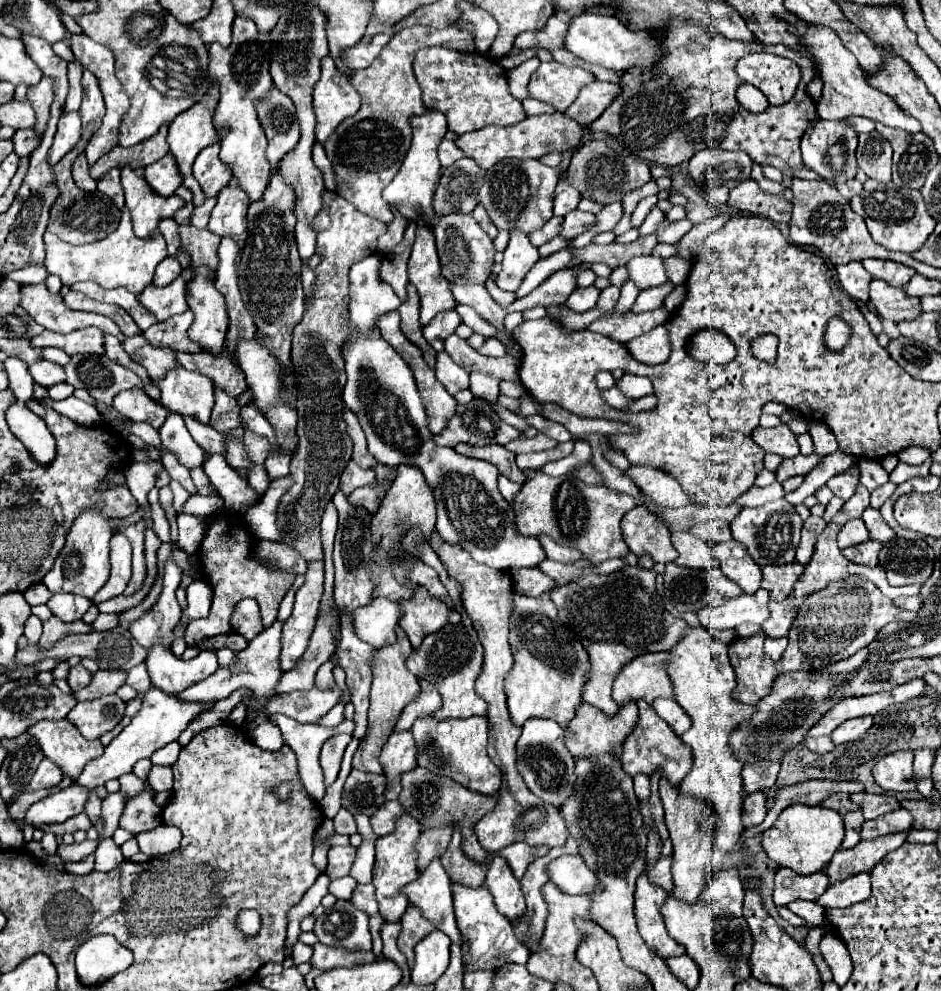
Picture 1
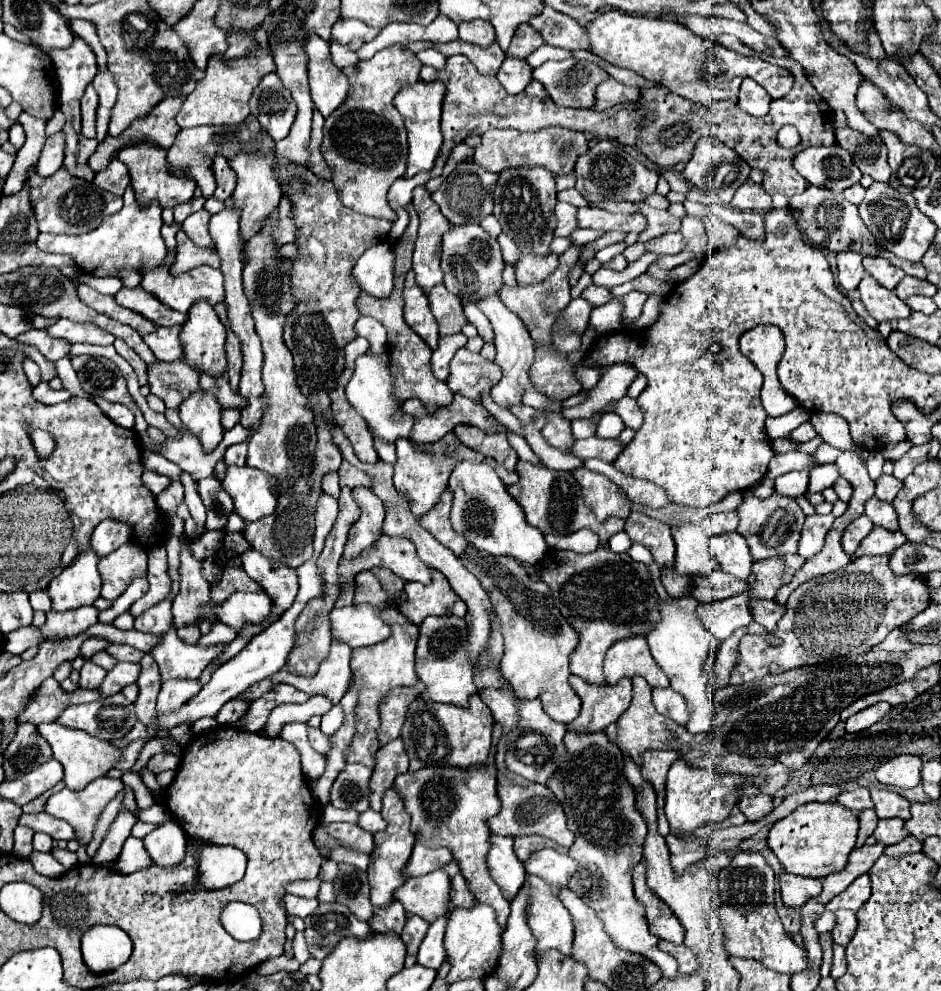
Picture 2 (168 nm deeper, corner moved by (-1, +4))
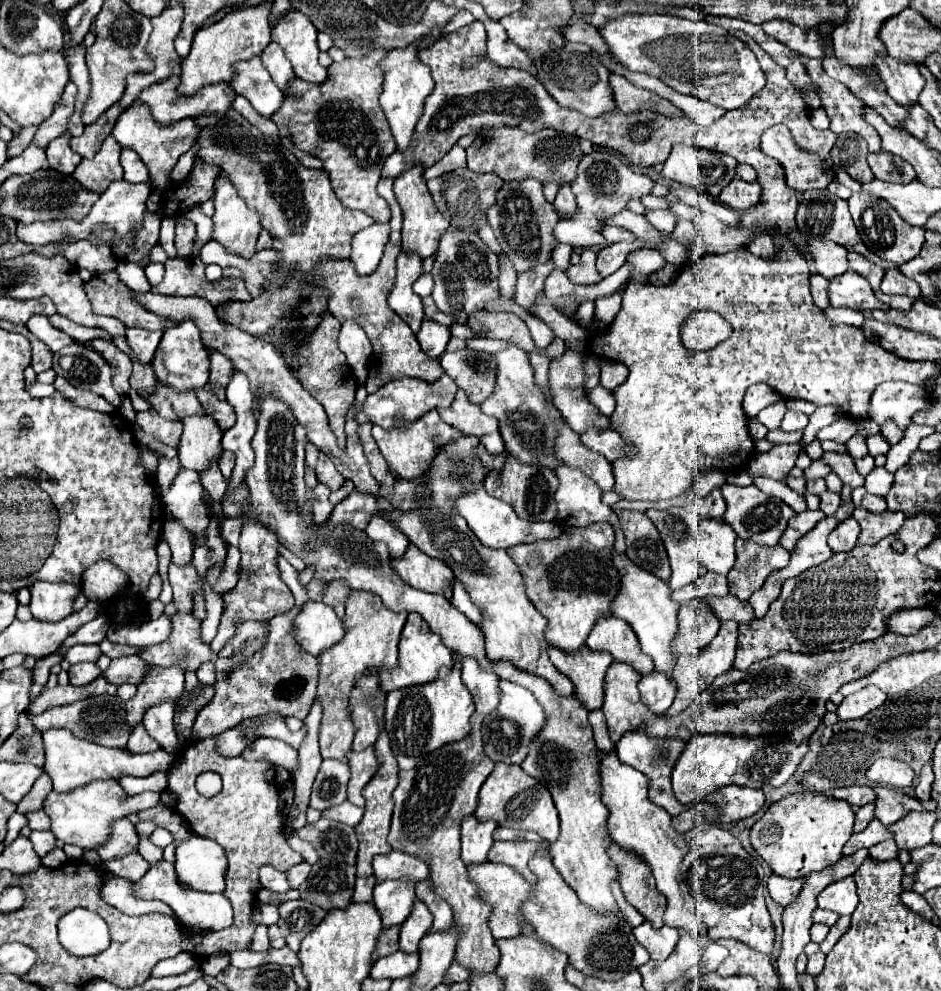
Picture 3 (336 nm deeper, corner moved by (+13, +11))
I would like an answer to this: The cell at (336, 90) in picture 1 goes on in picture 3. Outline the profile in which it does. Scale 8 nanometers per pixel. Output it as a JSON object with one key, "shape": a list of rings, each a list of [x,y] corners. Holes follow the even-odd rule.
{"shape":[[[298,10],[284,14],[272,28],[272,42],[280,44],[286,58],[292,62],[296,76],[306,82],[320,84],[326,80],[326,68],[318,64],[318,44],[316,44],[314,24]]]}

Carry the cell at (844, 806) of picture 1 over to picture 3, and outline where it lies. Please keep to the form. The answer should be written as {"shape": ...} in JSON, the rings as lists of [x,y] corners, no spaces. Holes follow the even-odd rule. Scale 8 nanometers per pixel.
{"shape":[[[850,786],[850,788],[836,788],[832,792],[834,798],[842,798],[848,804],[860,808],[864,804],[870,804],[876,800],[876,792],[870,786]]]}

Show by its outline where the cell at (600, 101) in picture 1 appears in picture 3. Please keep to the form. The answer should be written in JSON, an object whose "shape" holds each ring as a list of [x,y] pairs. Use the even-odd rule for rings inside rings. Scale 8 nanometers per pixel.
{"shape":[[[610,74],[610,86],[614,90],[614,98],[616,98],[616,106],[620,112],[630,114],[630,112],[642,112],[642,110],[652,110],[652,112],[660,112],[664,116],[676,118],[676,116],[684,116],[682,110],[678,110],[672,102],[642,90],[634,84],[630,84],[624,76],[618,74]]]}

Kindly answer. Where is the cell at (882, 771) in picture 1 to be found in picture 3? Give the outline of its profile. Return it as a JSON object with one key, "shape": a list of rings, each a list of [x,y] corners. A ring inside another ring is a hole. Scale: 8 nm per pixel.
{"shape":[[[880,758],[876,760],[868,772],[866,778],[870,782],[876,782],[880,786],[892,786],[892,788],[910,788],[914,782],[912,768],[896,758]]]}

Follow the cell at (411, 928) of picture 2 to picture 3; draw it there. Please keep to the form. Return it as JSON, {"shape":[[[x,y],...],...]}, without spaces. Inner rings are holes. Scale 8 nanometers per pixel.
{"shape":[[[390,926],[390,928],[382,930],[382,934],[378,936],[378,946],[376,946],[374,954],[372,954],[372,960],[394,954],[398,950],[398,932],[400,932],[398,926]]]}

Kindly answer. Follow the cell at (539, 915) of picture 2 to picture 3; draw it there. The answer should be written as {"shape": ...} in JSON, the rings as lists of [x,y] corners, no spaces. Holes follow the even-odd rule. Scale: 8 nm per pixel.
{"shape":[[[486,862],[486,864],[468,864],[466,868],[468,868],[470,880],[478,886],[478,896],[492,906],[492,912],[490,912],[490,918],[488,918],[488,926],[492,930],[492,936],[496,940],[518,936],[522,932],[522,924],[526,922],[522,918],[522,914],[520,914],[520,906],[522,906],[524,900],[530,898],[532,884],[528,884],[510,866],[502,866],[502,864],[492,864],[492,862]]]}

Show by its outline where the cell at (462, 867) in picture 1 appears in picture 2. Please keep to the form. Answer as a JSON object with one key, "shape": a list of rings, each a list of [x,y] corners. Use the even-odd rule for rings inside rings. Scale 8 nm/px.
{"shape":[[[452,859],[444,867],[444,871],[450,877],[450,907],[472,907],[472,903],[476,903],[476,901],[474,901],[472,891],[468,889],[468,883],[466,883],[456,859]]]}

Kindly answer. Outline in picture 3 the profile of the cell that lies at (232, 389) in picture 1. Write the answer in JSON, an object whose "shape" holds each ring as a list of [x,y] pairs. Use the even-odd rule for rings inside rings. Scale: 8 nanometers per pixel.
{"shape":[[[208,388],[196,390],[196,396],[198,396],[204,412],[208,412],[216,420],[216,424],[218,424],[218,428],[222,432],[226,432],[226,430],[230,430],[234,426],[236,416],[234,416],[234,410],[230,408],[228,402],[220,402]]]}

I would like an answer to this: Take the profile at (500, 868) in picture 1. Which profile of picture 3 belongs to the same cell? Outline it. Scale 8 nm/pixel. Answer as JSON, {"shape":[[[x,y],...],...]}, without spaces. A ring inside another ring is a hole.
{"shape":[[[474,814],[462,820],[462,860],[464,864],[482,864],[494,844],[492,832],[496,830],[494,820],[480,822]]]}

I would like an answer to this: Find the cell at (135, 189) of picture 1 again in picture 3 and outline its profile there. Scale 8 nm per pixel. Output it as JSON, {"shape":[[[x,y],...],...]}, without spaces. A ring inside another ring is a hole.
{"shape":[[[136,102],[132,104],[128,110],[122,112],[122,116],[118,118],[114,130],[112,130],[112,136],[120,142],[120,146],[124,148],[132,148],[138,152],[138,156],[142,158],[142,162],[148,166],[150,170],[150,178],[152,178],[152,184],[154,184],[154,192],[160,194],[164,192],[164,188],[168,186],[170,178],[168,178],[168,172],[174,168],[174,164],[178,162],[178,158],[190,150],[190,144],[196,142],[198,138],[198,124],[196,124],[196,116],[194,118],[186,118],[186,120],[180,120],[180,122],[174,122],[174,124],[168,124],[168,126],[162,126],[154,120],[150,108],[142,102]]]}

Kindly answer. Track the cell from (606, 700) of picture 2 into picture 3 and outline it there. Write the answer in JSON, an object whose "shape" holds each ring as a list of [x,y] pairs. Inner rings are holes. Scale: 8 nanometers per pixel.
{"shape":[[[550,646],[548,654],[552,664],[572,680],[574,692],[582,698],[584,706],[588,710],[600,708],[604,702],[604,674],[614,660],[610,652],[596,652],[588,646],[578,652],[564,652]]]}

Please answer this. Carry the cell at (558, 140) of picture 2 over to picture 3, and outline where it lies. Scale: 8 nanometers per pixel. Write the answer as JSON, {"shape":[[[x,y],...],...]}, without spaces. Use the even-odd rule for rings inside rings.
{"shape":[[[492,128],[478,132],[474,144],[468,152],[468,168],[480,174],[498,174],[502,180],[526,180],[536,178],[542,184],[558,182],[560,186],[572,184],[576,178],[576,168],[582,160],[582,150],[578,138],[572,134],[562,134],[556,130],[540,130],[534,134],[522,132],[518,128]]]}

